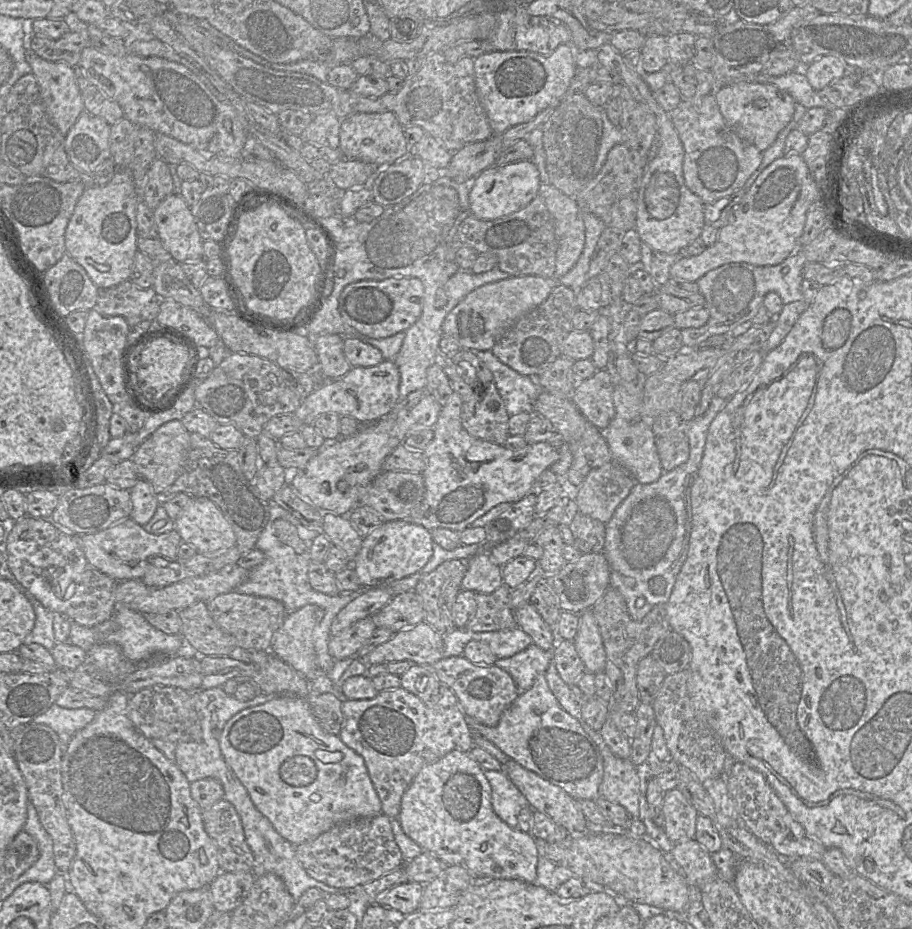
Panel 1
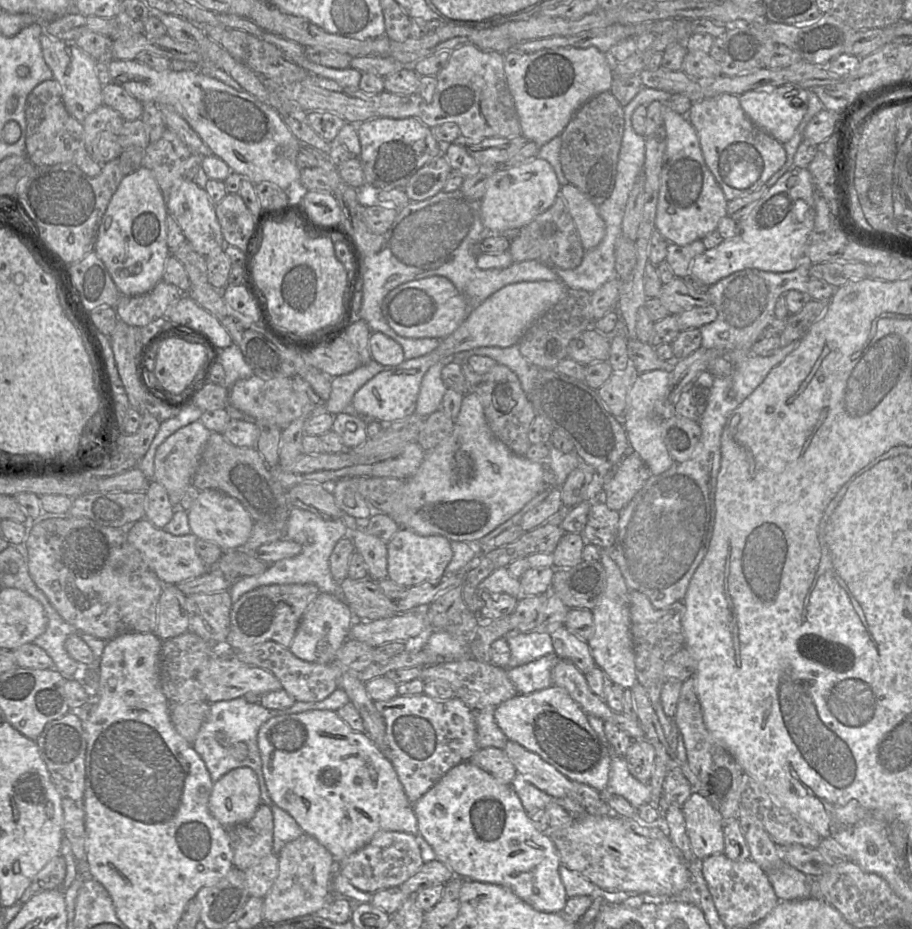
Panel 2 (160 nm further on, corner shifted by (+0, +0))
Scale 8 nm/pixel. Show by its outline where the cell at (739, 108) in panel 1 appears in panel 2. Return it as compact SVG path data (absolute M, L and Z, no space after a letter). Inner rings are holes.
M784 85L758 89L739 96L740 106L750 121L781 144L788 142L808 108L808 90L799 86Z

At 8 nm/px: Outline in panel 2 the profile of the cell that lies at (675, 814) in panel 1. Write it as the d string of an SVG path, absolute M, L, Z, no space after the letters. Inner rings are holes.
M692 793L681 807L693 854L700 860L723 854L725 821L699 793Z

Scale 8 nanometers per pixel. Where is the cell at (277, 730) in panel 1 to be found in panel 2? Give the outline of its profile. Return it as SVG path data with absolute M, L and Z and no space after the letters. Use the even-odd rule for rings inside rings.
M331 710L276 715L257 734L262 773L275 805L288 812L305 834L314 837L340 863L381 831L418 834L414 804L409 801L390 760L366 732L356 732Z

